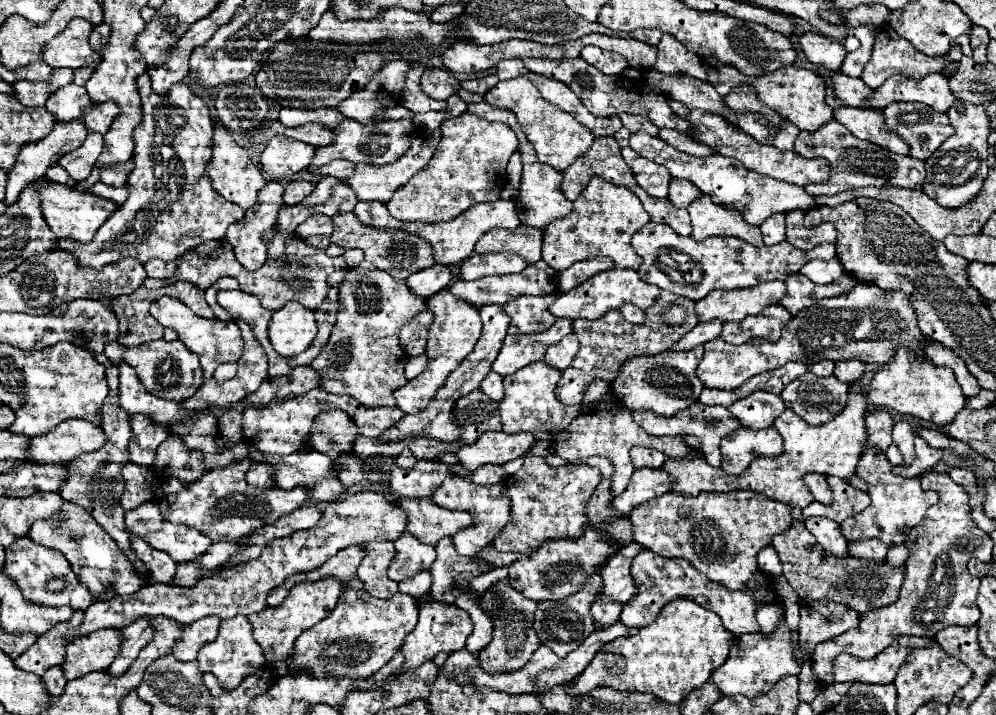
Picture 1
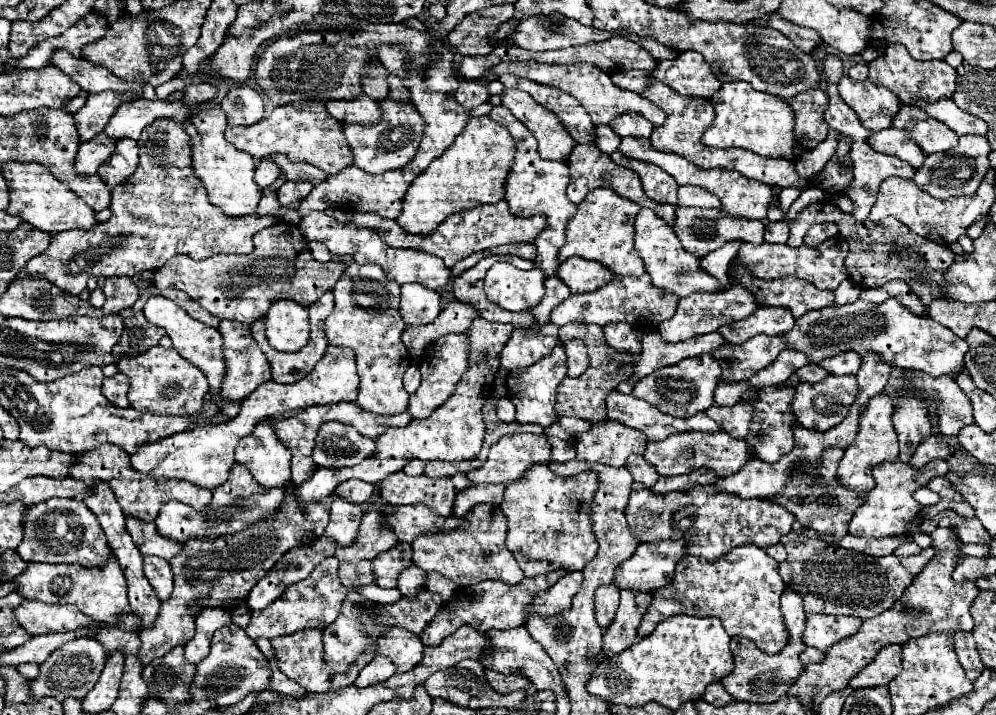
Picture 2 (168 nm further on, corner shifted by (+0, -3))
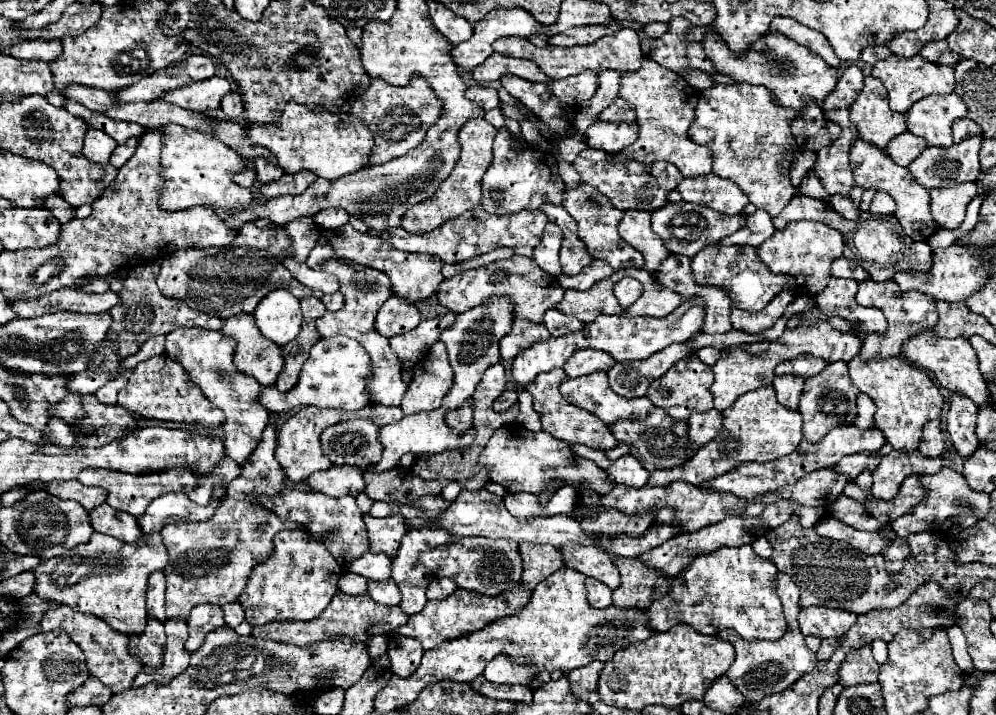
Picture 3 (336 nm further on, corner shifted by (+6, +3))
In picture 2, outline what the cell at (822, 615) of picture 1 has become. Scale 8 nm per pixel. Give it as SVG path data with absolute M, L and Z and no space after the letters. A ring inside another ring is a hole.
M823 613L807 615L807 627L803 631L803 643L819 649L829 649L841 639L857 633L861 627L861 619L853 617L833 617Z

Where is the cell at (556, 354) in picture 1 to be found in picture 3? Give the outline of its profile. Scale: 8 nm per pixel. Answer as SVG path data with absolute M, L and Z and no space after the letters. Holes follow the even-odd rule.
M581 349L565 363L565 373L569 377L581 377L595 371L609 371L615 365L615 359L605 351L595 349Z

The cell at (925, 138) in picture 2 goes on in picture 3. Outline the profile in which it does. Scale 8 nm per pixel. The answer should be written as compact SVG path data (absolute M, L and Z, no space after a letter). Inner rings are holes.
M931 95L917 101L905 115L911 133L927 139L927 145L949 147L953 145L951 125L957 119L967 117L965 101L957 95Z

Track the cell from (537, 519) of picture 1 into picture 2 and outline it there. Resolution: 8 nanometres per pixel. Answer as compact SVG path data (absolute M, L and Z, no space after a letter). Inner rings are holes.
M535 463L523 473L523 477L519 477L515 483L511 483L505 489L505 499L499 507L509 521L507 547L527 577L535 577L553 571L557 567L565 567L569 571L581 571L593 559L597 551L597 539L593 537L593 529L591 529L593 525L591 501L595 497L597 487L599 487L599 477L595 471L583 471L571 477L559 477L547 465Z

